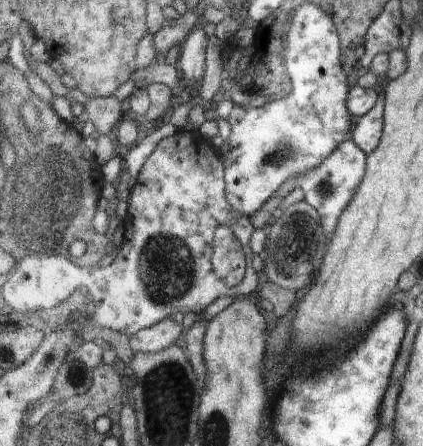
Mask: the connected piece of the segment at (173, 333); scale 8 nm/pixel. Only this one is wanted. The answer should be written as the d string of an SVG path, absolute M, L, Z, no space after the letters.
M169 318L129 336L129 344L134 354L159 352L180 342L184 331L182 324Z

